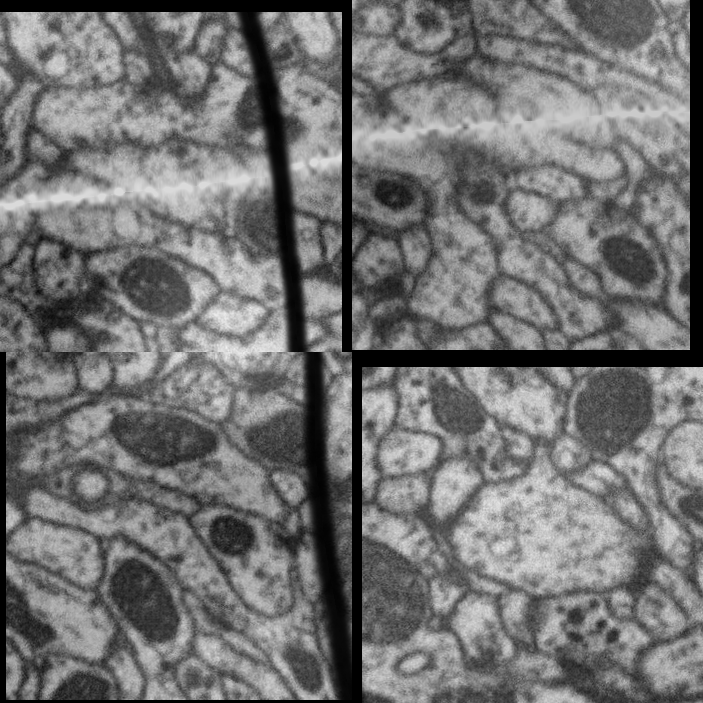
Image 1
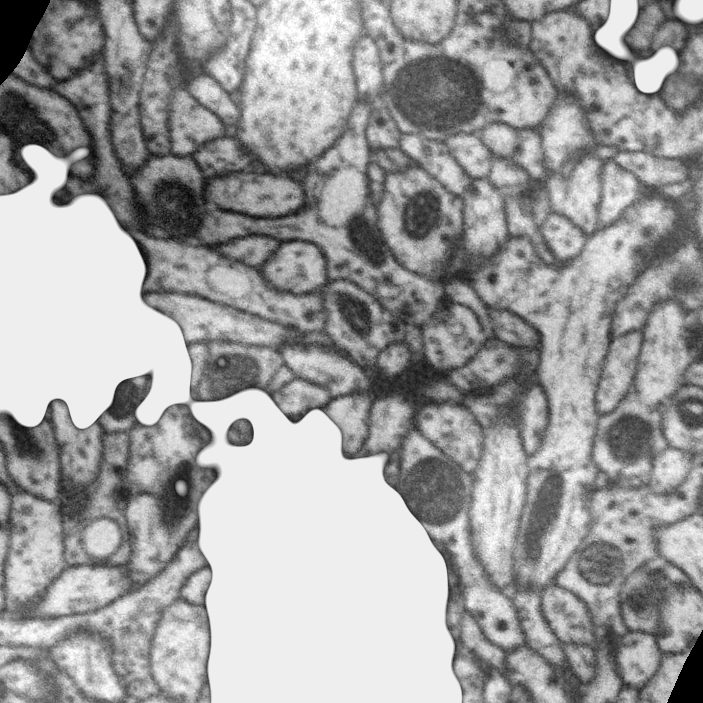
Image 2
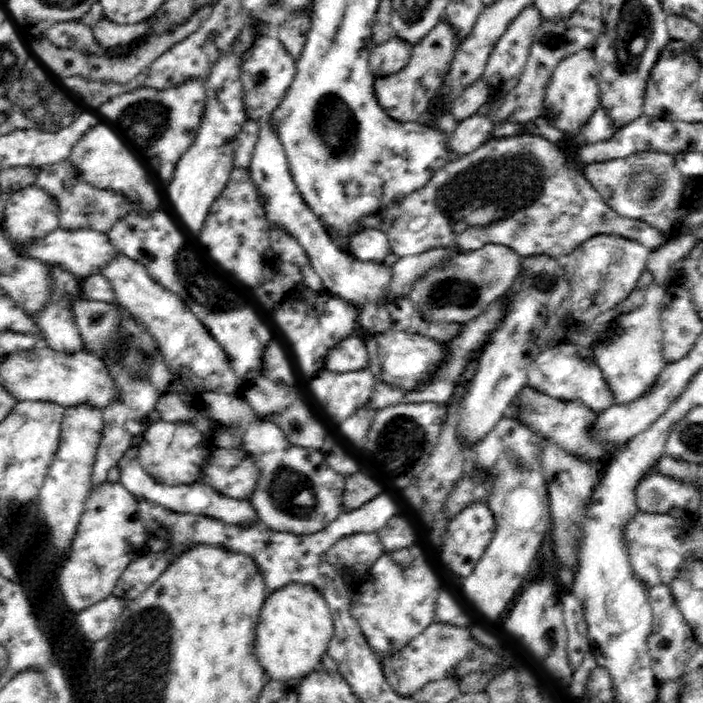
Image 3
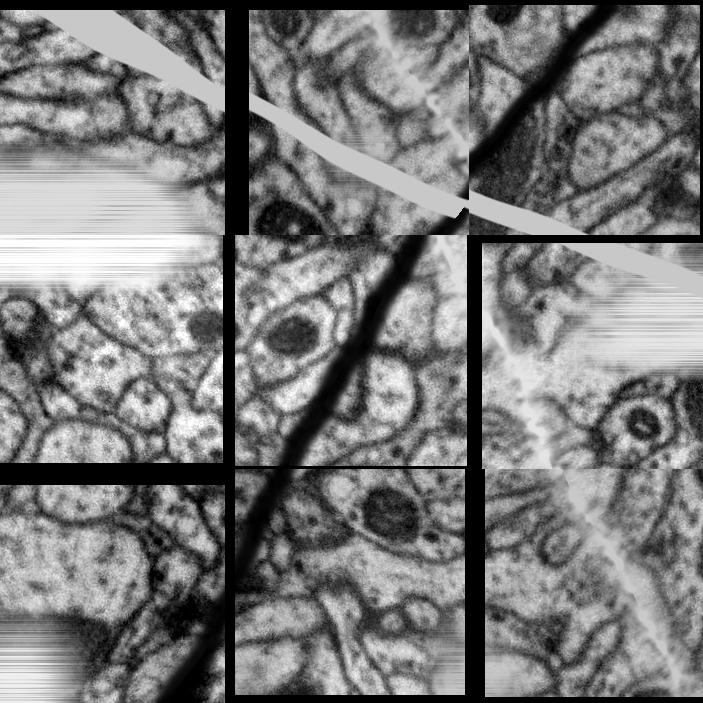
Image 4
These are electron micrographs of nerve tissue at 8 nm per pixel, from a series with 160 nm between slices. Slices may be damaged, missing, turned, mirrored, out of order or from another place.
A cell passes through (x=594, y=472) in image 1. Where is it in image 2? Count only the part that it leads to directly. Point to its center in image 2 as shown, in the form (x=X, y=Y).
(x=336, y=217)

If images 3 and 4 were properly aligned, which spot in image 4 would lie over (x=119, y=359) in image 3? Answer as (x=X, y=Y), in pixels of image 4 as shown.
(x=320, y=588)

